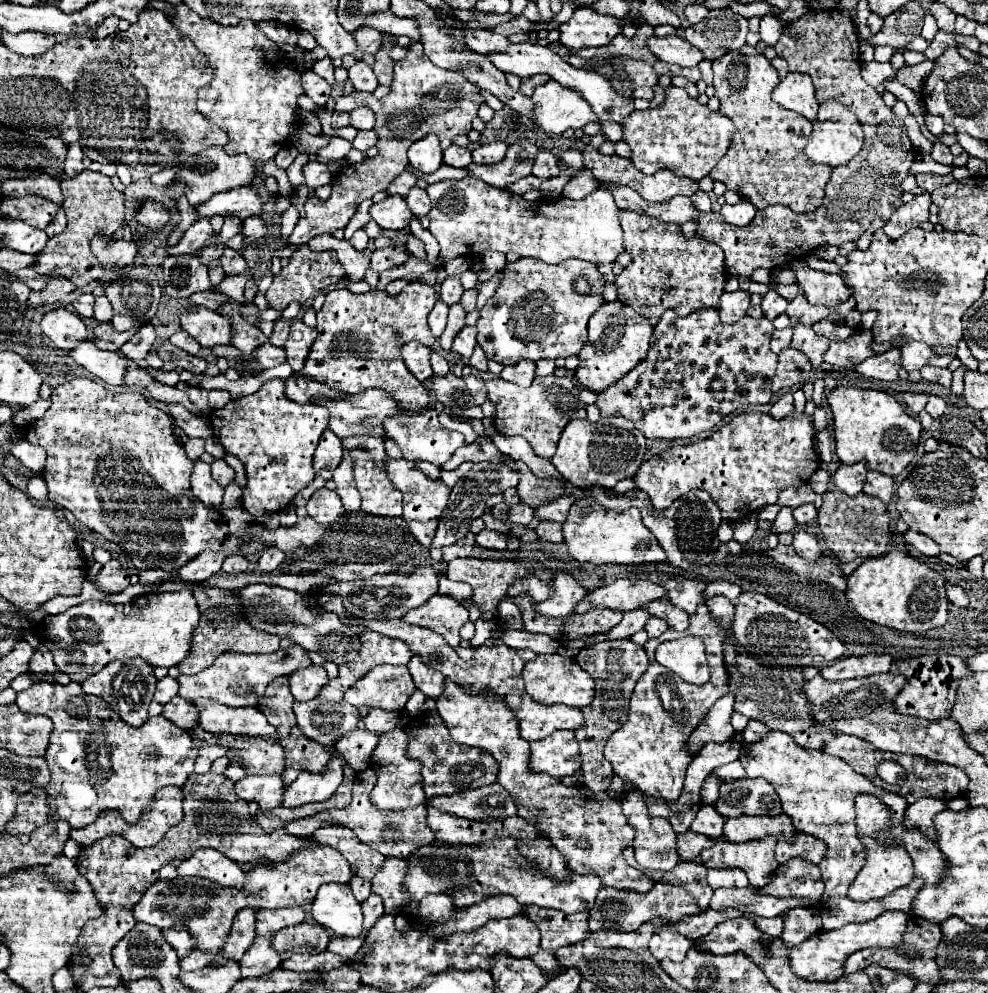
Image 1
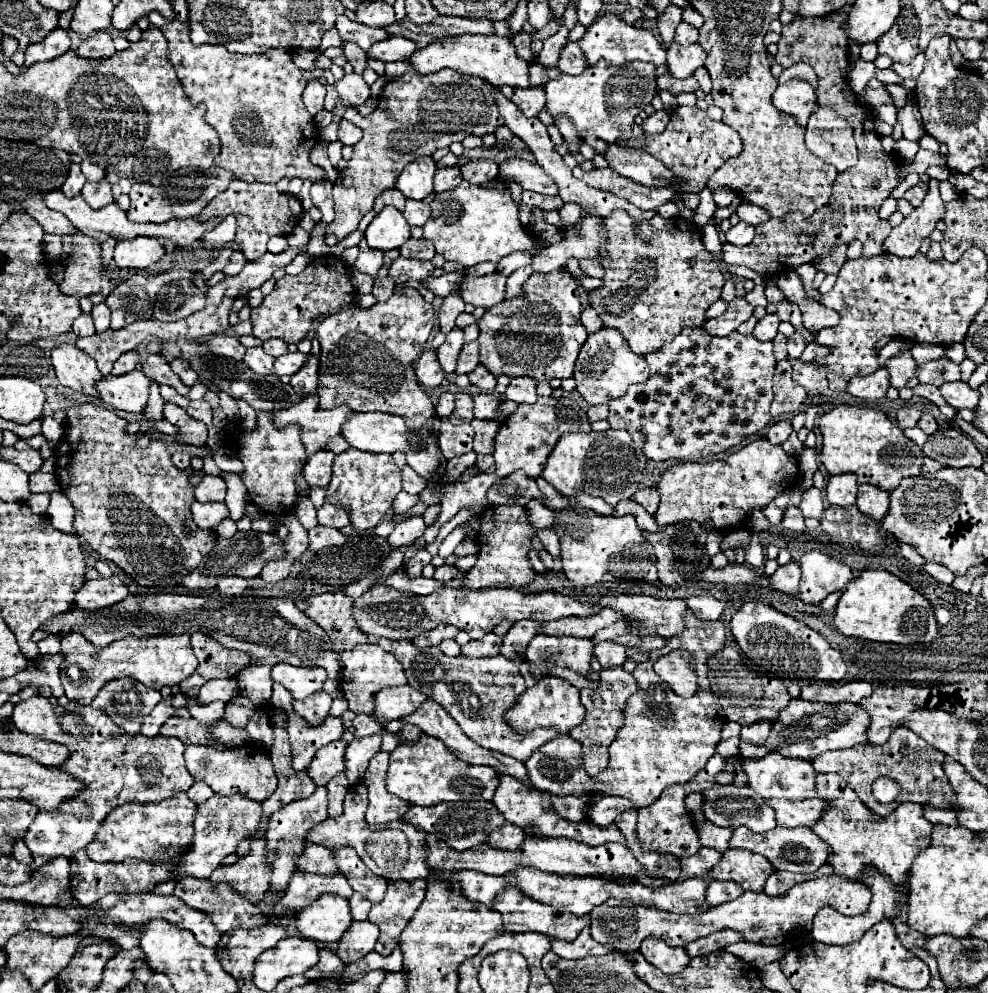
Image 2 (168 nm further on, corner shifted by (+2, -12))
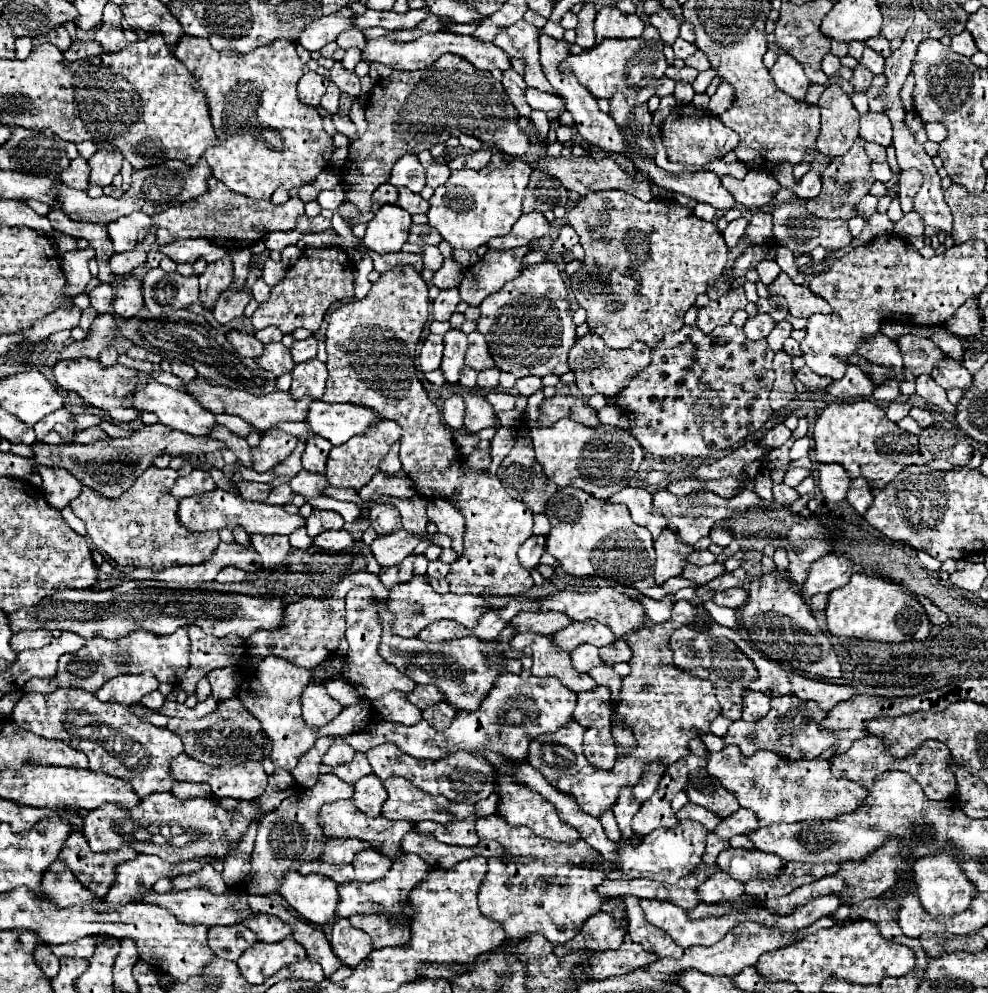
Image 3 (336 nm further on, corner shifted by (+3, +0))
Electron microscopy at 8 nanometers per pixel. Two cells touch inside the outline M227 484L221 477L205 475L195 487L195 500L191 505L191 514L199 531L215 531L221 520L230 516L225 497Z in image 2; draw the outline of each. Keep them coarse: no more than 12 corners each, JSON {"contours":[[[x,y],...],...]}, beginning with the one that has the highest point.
{"contours":[[[205,475],[195,487],[195,500],[225,502],[227,484]],[[194,501],[199,531],[215,531],[230,516],[224,502]]]}

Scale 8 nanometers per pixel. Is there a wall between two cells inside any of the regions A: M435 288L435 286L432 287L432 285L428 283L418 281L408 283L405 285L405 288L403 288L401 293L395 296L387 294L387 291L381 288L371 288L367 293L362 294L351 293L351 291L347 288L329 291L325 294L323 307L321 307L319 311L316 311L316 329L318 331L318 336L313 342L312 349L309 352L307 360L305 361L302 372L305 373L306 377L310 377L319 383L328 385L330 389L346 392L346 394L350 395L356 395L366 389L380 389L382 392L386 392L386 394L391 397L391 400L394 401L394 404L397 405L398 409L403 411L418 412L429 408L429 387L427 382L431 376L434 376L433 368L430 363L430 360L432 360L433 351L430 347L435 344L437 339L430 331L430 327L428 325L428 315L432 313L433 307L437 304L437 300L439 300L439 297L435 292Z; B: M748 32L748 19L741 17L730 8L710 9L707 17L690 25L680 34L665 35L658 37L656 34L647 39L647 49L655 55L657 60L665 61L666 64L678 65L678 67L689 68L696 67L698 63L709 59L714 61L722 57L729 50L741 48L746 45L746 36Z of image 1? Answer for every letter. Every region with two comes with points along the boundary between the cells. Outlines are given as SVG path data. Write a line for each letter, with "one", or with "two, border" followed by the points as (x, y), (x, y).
A: two, border (430, 346), (413, 339), (400, 349), (406, 368), (426, 383)
B: two, border (680, 34), (692, 45), (704, 58)

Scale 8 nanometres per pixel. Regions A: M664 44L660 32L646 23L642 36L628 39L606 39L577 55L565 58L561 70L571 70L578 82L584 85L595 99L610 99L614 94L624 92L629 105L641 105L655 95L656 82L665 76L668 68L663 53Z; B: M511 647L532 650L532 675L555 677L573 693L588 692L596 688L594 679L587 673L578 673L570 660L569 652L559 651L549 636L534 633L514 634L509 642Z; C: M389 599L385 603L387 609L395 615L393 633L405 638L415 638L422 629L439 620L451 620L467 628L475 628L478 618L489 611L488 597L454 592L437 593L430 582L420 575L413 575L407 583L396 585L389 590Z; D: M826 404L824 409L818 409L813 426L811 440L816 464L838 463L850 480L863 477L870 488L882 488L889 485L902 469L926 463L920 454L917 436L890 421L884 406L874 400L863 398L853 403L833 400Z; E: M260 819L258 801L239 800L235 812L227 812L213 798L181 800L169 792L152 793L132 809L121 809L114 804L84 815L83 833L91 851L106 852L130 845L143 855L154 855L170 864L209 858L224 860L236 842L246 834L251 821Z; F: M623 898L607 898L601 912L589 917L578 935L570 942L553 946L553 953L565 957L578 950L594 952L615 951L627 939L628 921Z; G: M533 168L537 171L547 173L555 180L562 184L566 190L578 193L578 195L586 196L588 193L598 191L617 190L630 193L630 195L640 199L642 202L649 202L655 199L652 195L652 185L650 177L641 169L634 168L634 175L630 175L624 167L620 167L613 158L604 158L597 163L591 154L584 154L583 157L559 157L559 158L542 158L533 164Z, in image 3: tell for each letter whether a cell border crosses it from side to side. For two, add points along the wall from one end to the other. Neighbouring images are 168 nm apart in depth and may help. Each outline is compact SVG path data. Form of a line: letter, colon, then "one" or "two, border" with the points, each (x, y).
A: one
B: one
C: one
D: one
E: one
F: two, border (601, 912), (611, 912), (617, 919), (625, 918)
G: one

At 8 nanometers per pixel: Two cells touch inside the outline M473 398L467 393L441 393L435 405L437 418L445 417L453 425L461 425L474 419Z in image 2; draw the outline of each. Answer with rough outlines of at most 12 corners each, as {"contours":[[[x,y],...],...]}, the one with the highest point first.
{"contours":[[[441,393],[435,405],[437,418],[455,410],[455,394]],[[455,394],[455,410],[446,419],[461,425],[474,419],[473,398]]]}

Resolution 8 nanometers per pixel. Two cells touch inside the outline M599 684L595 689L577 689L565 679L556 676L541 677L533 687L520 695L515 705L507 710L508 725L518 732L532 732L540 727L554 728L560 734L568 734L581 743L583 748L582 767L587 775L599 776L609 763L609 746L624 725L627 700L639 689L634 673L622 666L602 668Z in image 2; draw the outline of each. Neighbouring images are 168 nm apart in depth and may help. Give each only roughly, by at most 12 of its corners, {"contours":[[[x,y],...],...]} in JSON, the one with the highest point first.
{"contours":[[[622,666],[602,668],[580,691],[583,724],[568,734],[583,745],[582,767],[599,776],[639,689]],[[541,677],[507,710],[518,732],[569,734],[583,724],[580,690]]]}

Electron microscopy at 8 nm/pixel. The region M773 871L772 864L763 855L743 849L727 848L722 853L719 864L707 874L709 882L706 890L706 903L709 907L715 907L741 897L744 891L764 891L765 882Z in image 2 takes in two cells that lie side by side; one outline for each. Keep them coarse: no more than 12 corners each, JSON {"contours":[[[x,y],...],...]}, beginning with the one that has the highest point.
{"contours":[[[727,848],[707,879],[761,892],[773,871],[763,855]],[[709,880],[706,903],[715,907],[741,897],[735,881]]]}

